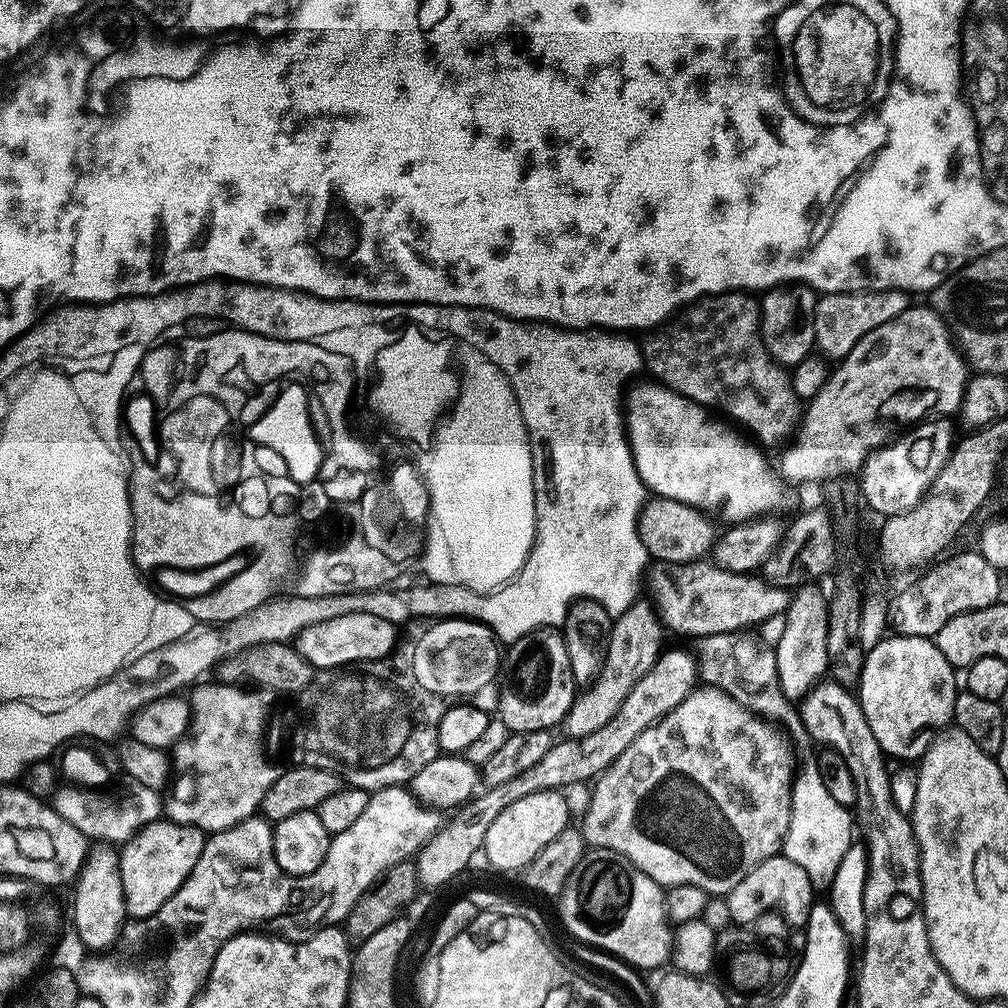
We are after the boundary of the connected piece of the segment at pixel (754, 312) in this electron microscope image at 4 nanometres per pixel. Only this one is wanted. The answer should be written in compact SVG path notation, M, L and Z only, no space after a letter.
M744 290L718 292L715 296L693 303L690 308L696 315L693 324L680 325L668 322L657 327L652 332L652 337L648 336L642 340L644 368L652 371L656 375L653 377L664 387L673 388L688 400L693 400L701 406L711 406L713 409L721 408L738 423L745 424L761 445L780 444L791 432L793 435L797 431L802 420L802 400L800 404L800 396L788 377L789 369L777 363L764 344L760 300L752 296L755 295Z

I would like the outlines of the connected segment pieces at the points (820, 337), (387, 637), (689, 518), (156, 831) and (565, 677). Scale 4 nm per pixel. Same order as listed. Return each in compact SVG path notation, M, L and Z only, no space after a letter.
M883 288L877 292L829 292L816 302L812 325L816 331L815 347L828 356L843 358L870 330L878 330L886 322L898 318L910 306L909 293L896 288Z
M341 614L338 618L306 626L295 636L294 647L316 670L359 666L365 662L391 657L392 647L396 644L396 632L397 625L382 618L374 618L374 614Z
M653 495L645 499L636 529L649 557L661 564L685 564L707 557L714 543L711 524L699 509L665 496Z
M167 818L139 828L119 849L122 894L127 915L141 920L158 910L186 882L198 858L202 858L206 833L201 828L179 824Z
M545 626L528 632L522 638L511 641L507 645L508 653L503 653L502 663L498 668L498 681L500 680L500 712L498 718L509 733L533 732L543 728L552 730L563 721L564 716L570 710L572 701L578 695L578 682L572 677L570 670L570 658L566 654L564 637L555 627Z

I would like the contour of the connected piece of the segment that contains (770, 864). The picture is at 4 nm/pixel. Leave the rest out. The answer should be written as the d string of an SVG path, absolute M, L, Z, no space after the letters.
M777 854L754 866L754 870L750 870L750 874L746 874L746 878L742 878L742 882L738 882L738 886L728 892L726 899L733 925L752 926L764 915L779 910L791 927L793 924L800 930L808 923L808 915L814 906L812 896L814 889L806 870L802 870L798 862L790 862L790 858Z

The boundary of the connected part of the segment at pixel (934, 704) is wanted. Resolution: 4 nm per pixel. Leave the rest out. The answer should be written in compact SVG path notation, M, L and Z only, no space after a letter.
M892 634L867 649L863 657L858 699L885 757L919 761L941 729L952 720L957 691L957 673L946 662L942 650L938 650L935 639L927 636Z

